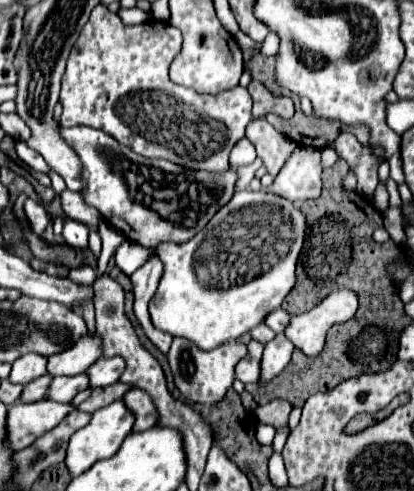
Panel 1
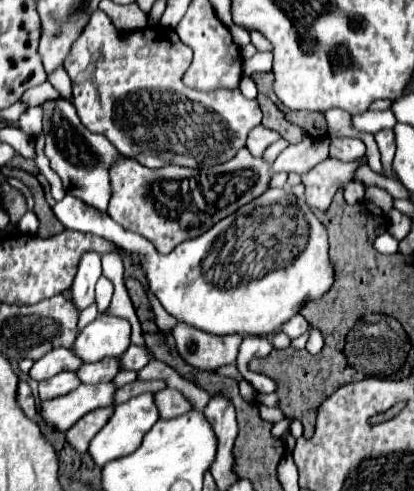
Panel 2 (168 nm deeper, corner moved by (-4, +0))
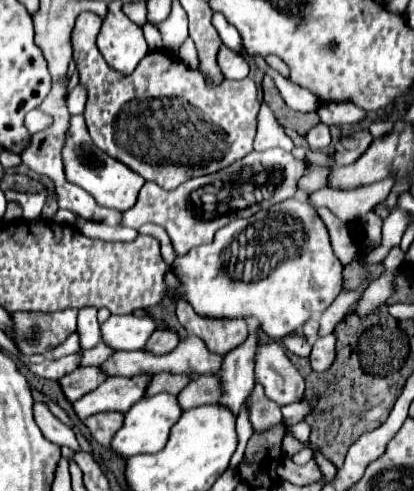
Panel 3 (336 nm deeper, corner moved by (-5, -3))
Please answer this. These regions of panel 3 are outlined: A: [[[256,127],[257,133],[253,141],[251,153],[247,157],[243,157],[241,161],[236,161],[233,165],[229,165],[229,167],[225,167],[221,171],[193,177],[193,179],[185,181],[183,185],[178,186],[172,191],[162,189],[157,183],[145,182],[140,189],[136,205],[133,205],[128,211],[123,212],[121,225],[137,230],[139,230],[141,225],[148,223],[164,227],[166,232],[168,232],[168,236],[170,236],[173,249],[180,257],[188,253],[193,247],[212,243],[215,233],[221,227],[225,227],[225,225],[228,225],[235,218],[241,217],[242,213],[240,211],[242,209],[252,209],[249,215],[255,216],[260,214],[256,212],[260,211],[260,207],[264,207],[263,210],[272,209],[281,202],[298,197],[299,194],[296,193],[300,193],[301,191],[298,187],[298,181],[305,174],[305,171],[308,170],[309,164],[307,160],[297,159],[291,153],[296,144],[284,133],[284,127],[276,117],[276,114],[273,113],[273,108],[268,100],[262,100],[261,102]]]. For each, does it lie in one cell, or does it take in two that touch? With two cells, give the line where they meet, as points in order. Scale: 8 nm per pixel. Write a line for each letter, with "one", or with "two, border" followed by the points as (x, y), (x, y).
A: two, border (253, 150), (261, 151), (272, 147), (279, 147), (290, 152)

